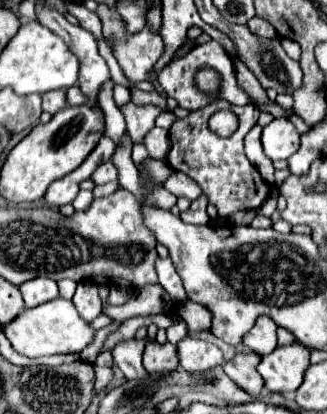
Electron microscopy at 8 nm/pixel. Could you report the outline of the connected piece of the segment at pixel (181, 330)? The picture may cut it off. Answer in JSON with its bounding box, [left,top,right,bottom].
[168,320,187,345]

